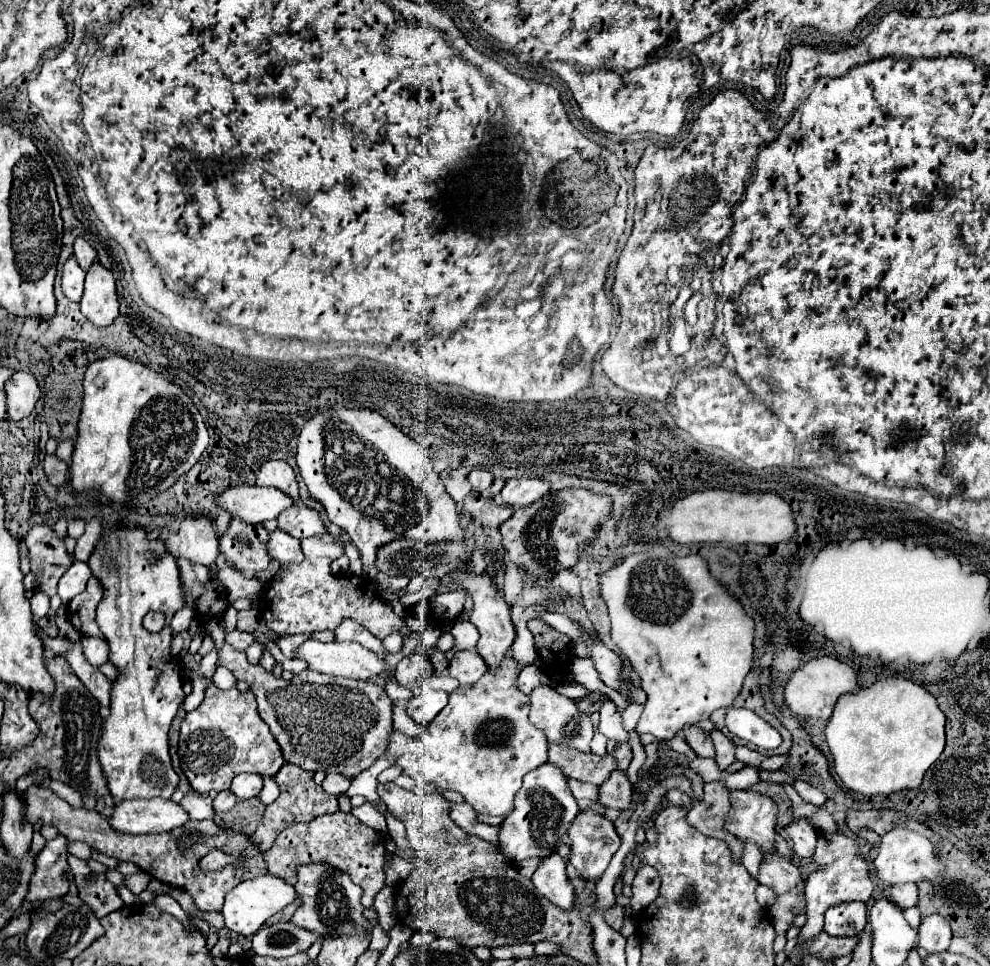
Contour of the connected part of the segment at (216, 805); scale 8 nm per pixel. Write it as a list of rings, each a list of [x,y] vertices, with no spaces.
[[[221,791],[215,799],[213,799],[213,811],[215,813],[225,813],[229,809],[233,809],[235,805],[235,795],[231,791]]]

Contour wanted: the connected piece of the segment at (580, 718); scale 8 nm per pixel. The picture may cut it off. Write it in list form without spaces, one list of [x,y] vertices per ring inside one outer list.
[[[539,685],[533,693],[531,693],[531,711],[529,717],[533,719],[531,723],[535,727],[539,727],[545,737],[549,739],[549,743],[559,743],[559,745],[567,745],[571,749],[589,753],[591,751],[591,739],[593,739],[593,723],[585,713],[579,713],[575,707],[575,701],[559,695],[557,691],[553,691],[551,687]]]

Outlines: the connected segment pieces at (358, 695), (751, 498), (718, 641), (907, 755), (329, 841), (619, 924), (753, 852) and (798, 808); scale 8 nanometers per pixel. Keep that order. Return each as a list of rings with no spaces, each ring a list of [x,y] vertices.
[[[223,643],[219,649],[219,661],[239,681],[249,683],[257,697],[259,715],[281,745],[287,763],[299,765],[311,773],[343,773],[353,779],[383,755],[393,725],[393,705],[381,685],[359,679],[329,677],[315,671],[303,671],[291,681],[277,679],[271,671],[251,665],[247,655],[233,651],[229,643]]]
[[[703,489],[687,493],[657,515],[657,529],[667,531],[675,543],[723,543],[723,545],[777,545],[795,533],[789,503],[773,493],[739,493],[725,489]]]
[[[669,549],[629,555],[601,577],[601,595],[609,607],[611,639],[631,661],[647,693],[637,733],[663,733],[663,741],[667,741],[685,725],[709,719],[715,709],[731,707],[753,665],[755,625],[737,599],[709,575],[707,563],[699,555],[675,557]]]
[[[881,679],[871,687],[845,693],[837,699],[835,711],[825,727],[833,767],[843,785],[861,795],[889,795],[903,789],[917,789],[925,771],[937,761],[945,747],[945,715],[921,685],[909,679]]]
[[[335,813],[335,815],[321,815],[309,823],[297,823],[289,829],[281,831],[281,835],[275,839],[273,847],[263,853],[263,859],[267,863],[267,871],[285,879],[287,883],[297,883],[297,867],[299,865],[311,865],[311,863],[325,863],[333,869],[339,869],[351,877],[355,885],[363,889],[363,907],[369,907],[373,903],[373,897],[377,891],[385,887],[385,841],[373,827],[367,827],[365,823],[357,821],[351,813]]]
[[[613,905],[607,913],[605,913],[605,921],[611,929],[615,931],[621,931],[623,929],[623,923],[625,923],[625,911],[621,905]]]
[[[743,840],[744,851],[742,857],[742,863],[748,870],[752,878],[756,879],[758,875],[760,864],[763,859],[761,851],[758,849],[757,845],[753,841]]]
[[[785,785],[785,791],[787,791],[787,795],[789,795],[791,803],[793,803],[795,819],[807,819],[807,821],[811,821],[811,819],[813,819],[813,815],[819,811],[819,807],[809,805],[807,801],[803,801],[803,799],[799,797],[799,793],[793,789],[793,785]]]

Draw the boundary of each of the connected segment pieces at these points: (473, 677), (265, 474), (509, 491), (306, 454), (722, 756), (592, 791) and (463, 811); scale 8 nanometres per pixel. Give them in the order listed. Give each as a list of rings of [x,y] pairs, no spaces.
[[[461,651],[455,653],[455,657],[449,661],[447,671],[453,679],[459,681],[461,687],[469,687],[481,679],[481,675],[487,671],[487,665],[477,651]]]
[[[265,461],[259,469],[257,485],[259,487],[275,487],[275,489],[283,491],[285,495],[293,497],[295,507],[301,505],[295,471],[285,461]]]
[[[509,479],[501,489],[501,501],[513,509],[529,507],[549,491],[549,483],[541,479]]]
[[[325,409],[311,417],[297,445],[297,465],[301,477],[309,489],[309,495],[325,507],[327,519],[341,529],[345,529],[351,541],[361,551],[363,575],[375,579],[375,549],[403,537],[417,539],[421,543],[435,541],[463,541],[463,531],[459,525],[459,513],[455,501],[447,495],[445,485],[433,471],[433,461],[429,453],[405,437],[393,423],[383,419],[379,413],[369,409]]]
[[[716,729],[710,733],[710,737],[715,748],[715,761],[721,771],[724,771],[736,760],[736,745]]]
[[[569,779],[569,789],[577,801],[595,801],[597,799],[597,785],[583,783],[577,779]]]
[[[451,803],[451,819],[461,827],[465,829],[467,833],[471,835],[477,835],[485,841],[491,841],[491,843],[497,843],[497,827],[491,827],[491,825],[485,825],[485,823],[479,823],[477,817],[475,817],[475,809],[469,805],[469,803]]]

